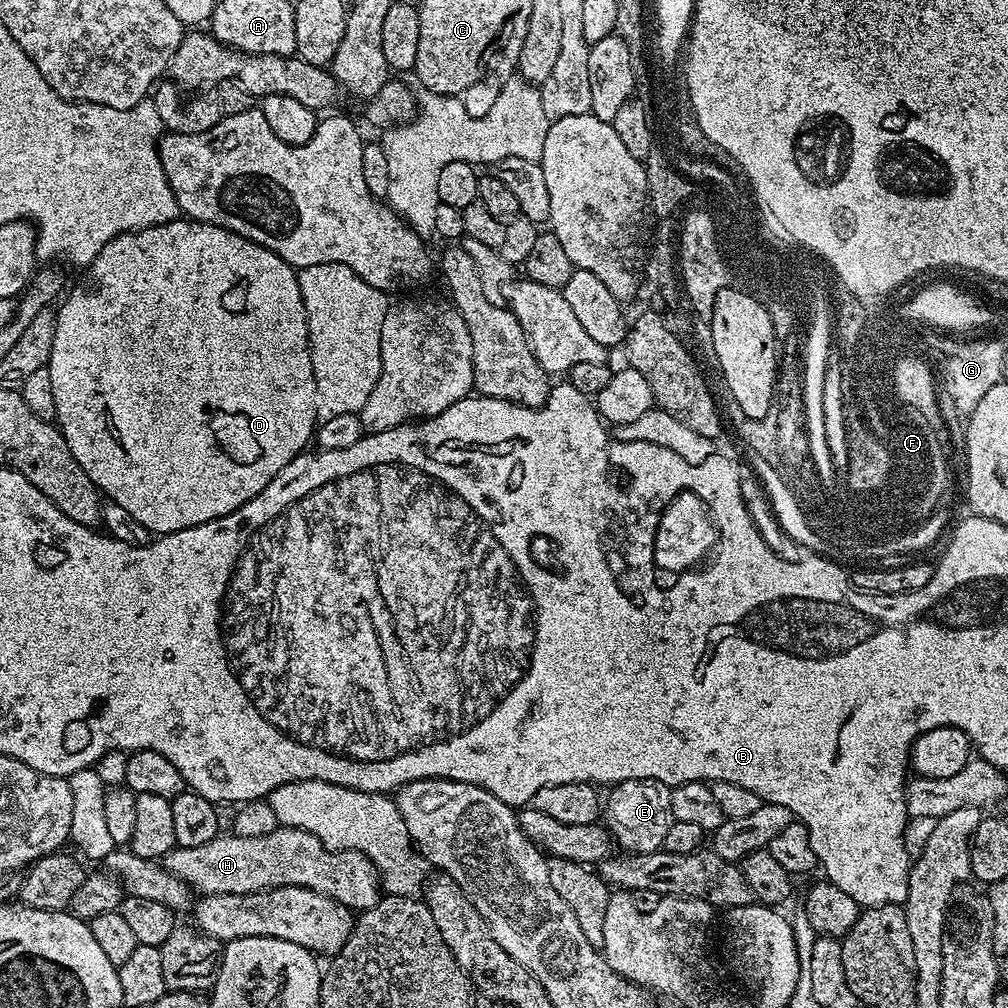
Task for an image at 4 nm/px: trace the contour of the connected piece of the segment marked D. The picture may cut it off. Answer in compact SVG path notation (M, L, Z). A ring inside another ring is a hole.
M177 218L165 224L155 224L149 228L144 228L141 232L120 233L110 242L106 242L106 246L102 246L98 258L94 258L94 262L87 265L83 272L84 277L72 289L70 289L71 287L67 289L66 295L59 301L58 307L55 309L54 346L50 350L50 358L46 365L50 370L50 382L54 389L55 423L66 438L66 446L70 446L70 454L74 454L74 462L78 462L78 466L82 466L82 470L86 470L86 478L90 478L90 482L94 482L94 486L100 489L101 493L111 503L122 506L122 510L126 510L126 514L130 518L142 522L142 526L146 526L149 534L177 532L178 530L186 530L190 526L198 526L211 520L222 519L226 514L238 510L246 502L253 500L262 490L266 490L266 486L270 486L272 479L292 459L301 455L309 447L318 427L318 417L316 415L314 366L310 358L310 342L308 341L308 311L302 302L302 290L298 290L297 269L290 264L284 263L282 258L278 258L276 252L272 252L260 244L255 244L254 241L248 240L236 232L226 230L222 226L203 224L197 220L187 218Z

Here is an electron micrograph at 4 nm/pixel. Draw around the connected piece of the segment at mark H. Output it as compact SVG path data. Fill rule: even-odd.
M277 826L272 833L262 837L221 834L206 842L206 846L175 847L162 857L162 863L171 876L177 876L193 893L200 896L250 894L266 892L269 888L312 888L353 910L373 908L382 898L382 877L370 858L361 852L332 852L321 840L314 838L314 834L301 828Z

